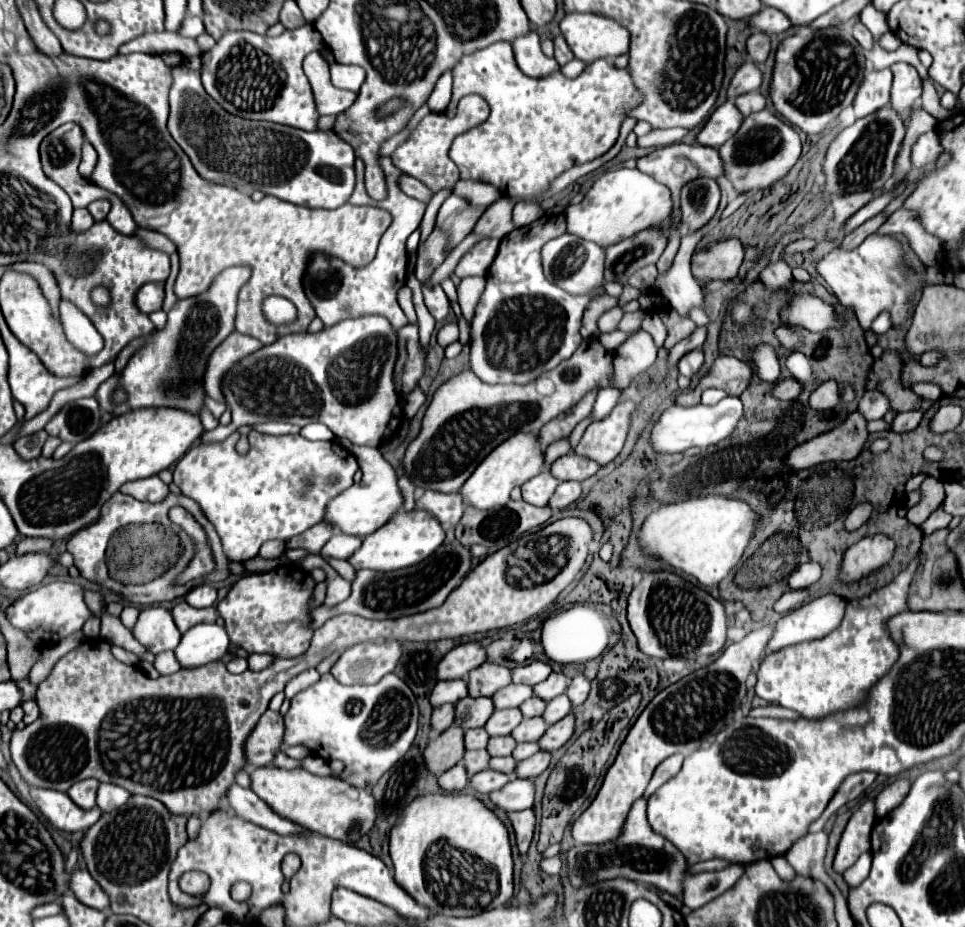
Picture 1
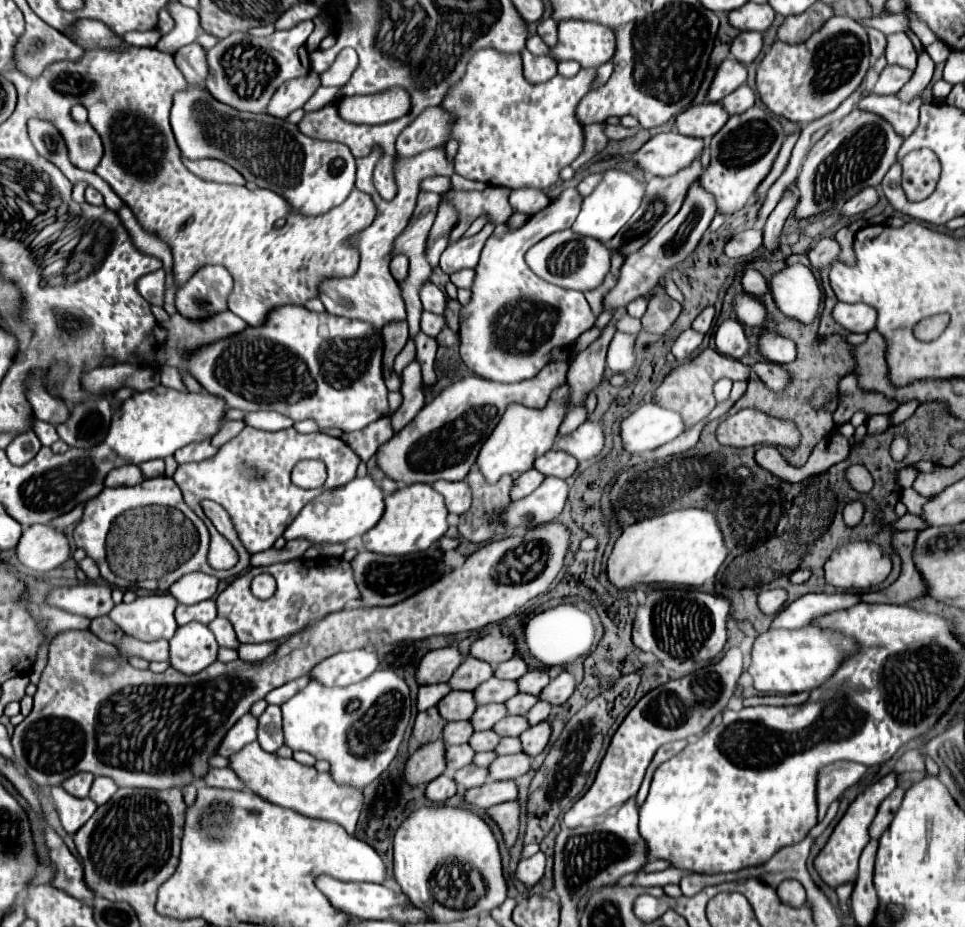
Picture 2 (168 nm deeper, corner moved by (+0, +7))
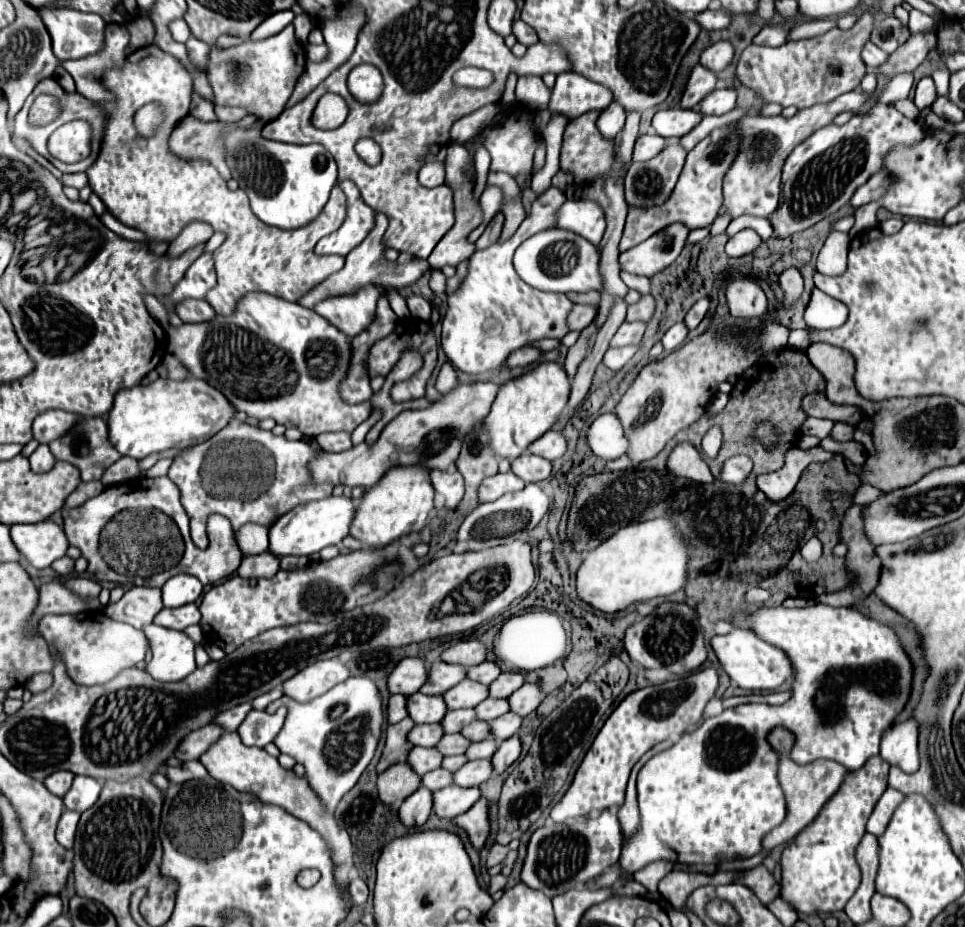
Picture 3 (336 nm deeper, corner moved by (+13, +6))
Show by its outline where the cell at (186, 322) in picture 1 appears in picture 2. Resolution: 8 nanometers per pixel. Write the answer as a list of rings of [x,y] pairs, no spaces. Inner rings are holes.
[[[205,265],[179,287],[175,297],[177,311],[189,319],[211,317],[227,309],[231,289],[233,279],[223,265]]]

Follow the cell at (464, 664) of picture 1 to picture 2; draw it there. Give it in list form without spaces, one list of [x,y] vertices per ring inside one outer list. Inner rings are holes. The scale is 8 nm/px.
[[[445,647],[429,651],[421,665],[417,665],[417,683],[429,685],[429,683],[447,683],[453,671],[463,661],[463,655],[457,647]]]

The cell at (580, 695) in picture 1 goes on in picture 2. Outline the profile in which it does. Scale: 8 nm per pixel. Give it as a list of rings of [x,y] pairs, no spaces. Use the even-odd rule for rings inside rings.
[[[563,671],[559,677],[549,681],[549,685],[545,687],[545,693],[541,693],[539,699],[549,701],[551,705],[563,705],[573,691],[575,691],[575,679],[571,673]]]

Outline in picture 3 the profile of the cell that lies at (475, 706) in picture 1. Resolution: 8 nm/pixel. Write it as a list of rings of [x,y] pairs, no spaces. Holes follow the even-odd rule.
[[[416,692],[408,698],[408,716],[416,724],[442,722],[446,712],[448,712],[448,708],[446,708],[442,696],[426,696],[422,692]]]

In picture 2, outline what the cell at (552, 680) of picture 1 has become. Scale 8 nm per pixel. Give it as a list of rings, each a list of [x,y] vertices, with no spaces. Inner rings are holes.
[[[533,669],[529,673],[525,673],[525,677],[517,679],[519,691],[521,693],[529,693],[529,695],[539,695],[541,689],[549,683],[549,675],[543,669]]]

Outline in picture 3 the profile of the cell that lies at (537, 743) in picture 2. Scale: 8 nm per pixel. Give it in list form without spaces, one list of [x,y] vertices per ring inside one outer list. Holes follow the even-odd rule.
[[[514,734],[514,736],[510,736],[508,740],[504,740],[504,742],[500,744],[500,748],[496,750],[496,754],[494,754],[494,758],[492,758],[494,770],[496,770],[498,774],[502,774],[510,764],[514,764],[514,762],[518,760],[520,752],[522,752],[522,742],[520,742],[520,736]]]

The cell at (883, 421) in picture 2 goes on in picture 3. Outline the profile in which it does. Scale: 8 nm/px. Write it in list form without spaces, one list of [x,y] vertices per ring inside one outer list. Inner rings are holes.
[[[840,422],[840,424],[836,424],[836,426],[834,426],[834,430],[832,430],[832,434],[830,434],[830,436],[832,436],[834,440],[840,440],[840,442],[854,440],[854,426]]]

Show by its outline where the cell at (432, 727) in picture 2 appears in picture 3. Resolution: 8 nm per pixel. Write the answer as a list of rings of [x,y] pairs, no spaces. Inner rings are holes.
[[[404,718],[402,722],[388,726],[388,730],[386,730],[386,746],[384,746],[380,764],[378,764],[378,772],[384,772],[388,766],[404,762],[408,758],[410,750],[414,748],[408,742],[408,732],[412,730],[412,726],[416,726],[412,718]]]

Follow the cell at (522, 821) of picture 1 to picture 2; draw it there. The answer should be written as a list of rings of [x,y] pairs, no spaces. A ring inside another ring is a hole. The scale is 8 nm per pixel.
[[[505,801],[501,805],[493,805],[487,809],[487,815],[501,829],[505,845],[513,847],[513,843],[519,835],[519,803],[517,801],[509,801],[509,803]]]

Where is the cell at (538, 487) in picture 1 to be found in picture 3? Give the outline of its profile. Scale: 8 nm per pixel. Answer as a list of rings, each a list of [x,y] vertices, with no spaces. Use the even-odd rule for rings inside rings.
[[[506,472],[506,474],[494,474],[492,478],[486,478],[480,486],[480,502],[494,502],[500,496],[508,494],[508,492],[518,492],[522,490],[526,484],[522,478],[518,478],[514,472]]]

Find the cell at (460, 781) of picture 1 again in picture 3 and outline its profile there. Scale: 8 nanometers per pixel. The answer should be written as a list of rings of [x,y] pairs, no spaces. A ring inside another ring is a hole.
[[[420,786],[414,794],[410,794],[402,802],[402,806],[398,810],[400,820],[406,826],[422,826],[428,820],[430,812],[432,812],[432,804],[434,804],[432,802],[432,792],[424,786]]]

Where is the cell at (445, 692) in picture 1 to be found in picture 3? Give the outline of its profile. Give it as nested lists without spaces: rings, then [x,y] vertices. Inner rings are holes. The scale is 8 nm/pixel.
[[[396,694],[396,696],[390,698],[390,702],[388,702],[388,722],[390,724],[392,722],[400,722],[400,720],[404,720],[408,716],[406,704],[408,704],[408,696],[406,694]]]

